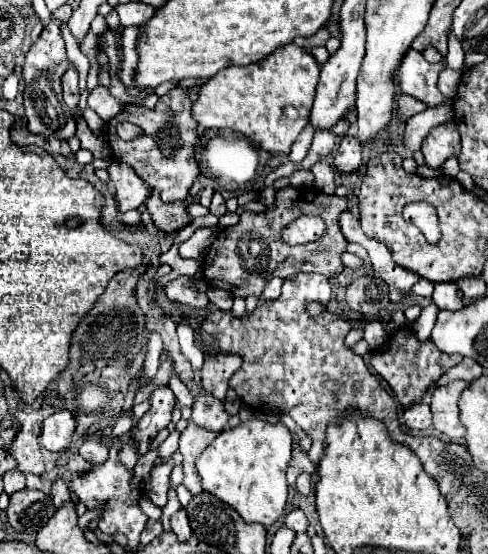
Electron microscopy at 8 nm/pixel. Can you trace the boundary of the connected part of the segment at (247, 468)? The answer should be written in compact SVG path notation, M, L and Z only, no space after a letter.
M252 419L240 423L234 429L222 431L196 461L202 489L236 509L246 523L260 523L270 527L284 513L288 495L286 469L290 461L290 449L290 431L282 423L272 425L268 421Z

